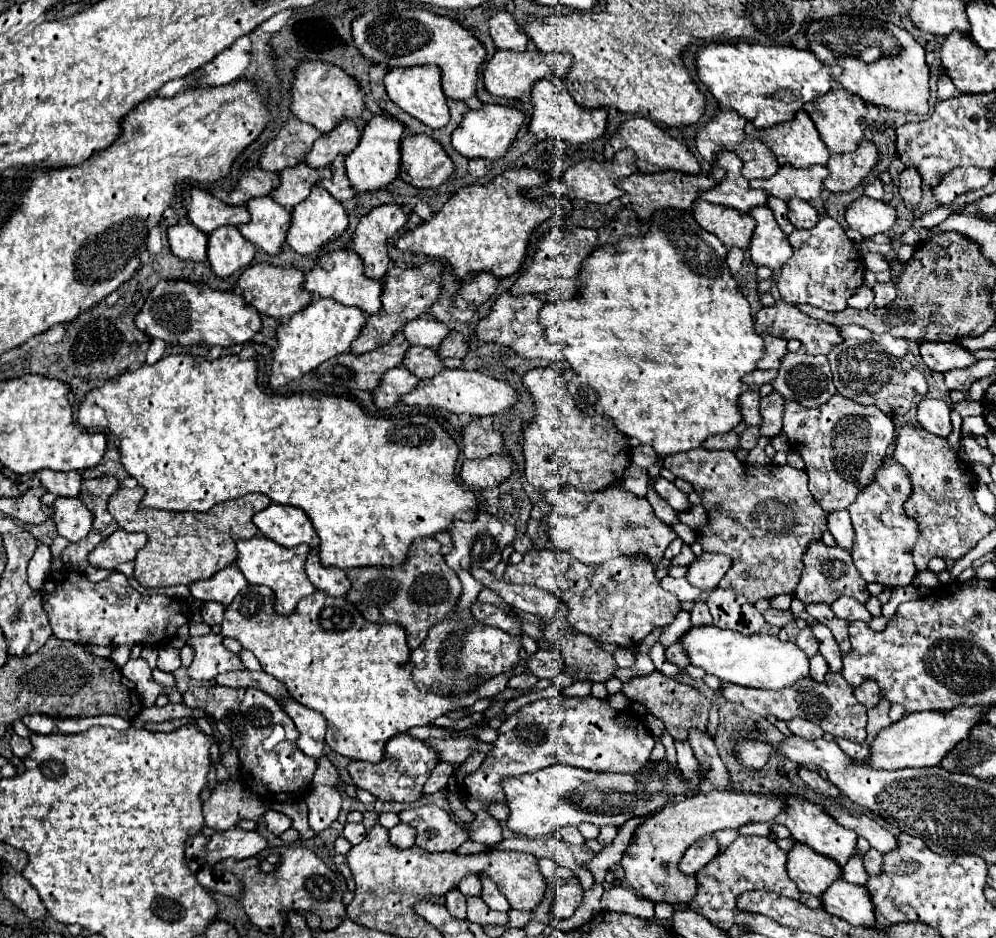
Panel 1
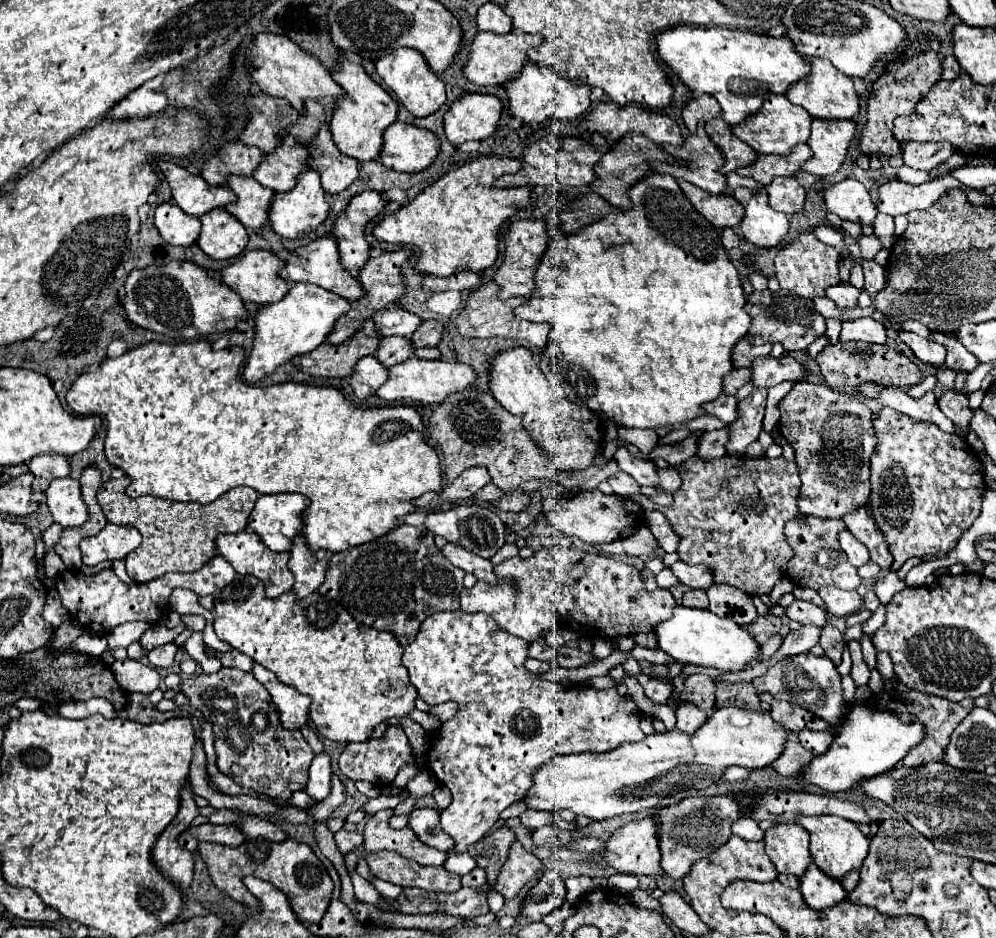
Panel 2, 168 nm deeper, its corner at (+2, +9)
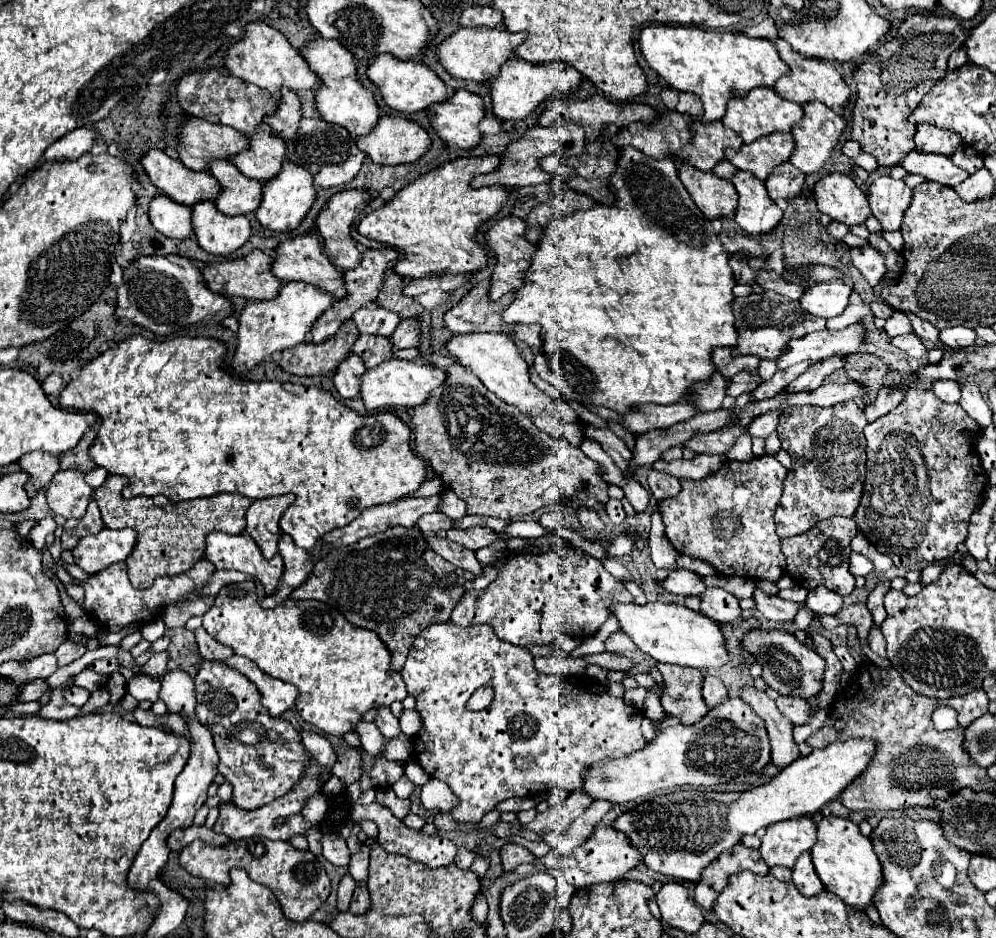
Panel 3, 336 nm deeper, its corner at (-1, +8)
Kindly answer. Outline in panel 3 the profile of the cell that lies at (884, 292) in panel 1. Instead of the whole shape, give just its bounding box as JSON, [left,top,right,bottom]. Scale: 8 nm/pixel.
[851,244,887,286]

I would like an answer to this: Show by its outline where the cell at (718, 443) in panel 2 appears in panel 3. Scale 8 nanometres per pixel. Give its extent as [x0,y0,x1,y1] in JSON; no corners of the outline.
[652,454,727,480]

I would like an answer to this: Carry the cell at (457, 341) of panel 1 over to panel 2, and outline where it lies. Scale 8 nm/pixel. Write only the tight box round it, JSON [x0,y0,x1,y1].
[412,321,444,347]

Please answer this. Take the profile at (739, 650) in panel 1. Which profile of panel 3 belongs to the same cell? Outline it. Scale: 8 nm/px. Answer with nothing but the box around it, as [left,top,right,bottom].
[609,602,729,668]

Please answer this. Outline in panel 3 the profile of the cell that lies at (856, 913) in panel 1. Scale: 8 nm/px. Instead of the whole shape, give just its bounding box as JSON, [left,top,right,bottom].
[793,852,823,896]

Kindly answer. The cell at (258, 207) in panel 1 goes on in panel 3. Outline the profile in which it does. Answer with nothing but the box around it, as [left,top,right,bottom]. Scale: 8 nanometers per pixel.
[209,158,261,216]

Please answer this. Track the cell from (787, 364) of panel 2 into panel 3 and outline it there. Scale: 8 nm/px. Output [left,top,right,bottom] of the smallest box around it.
[727,372,761,398]

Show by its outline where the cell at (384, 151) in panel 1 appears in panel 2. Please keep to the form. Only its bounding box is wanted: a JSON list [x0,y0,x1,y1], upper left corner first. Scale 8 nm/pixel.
[330,55,398,163]

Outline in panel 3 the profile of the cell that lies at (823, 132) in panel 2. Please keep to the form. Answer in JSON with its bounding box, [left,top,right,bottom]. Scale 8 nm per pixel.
[791,102,847,174]

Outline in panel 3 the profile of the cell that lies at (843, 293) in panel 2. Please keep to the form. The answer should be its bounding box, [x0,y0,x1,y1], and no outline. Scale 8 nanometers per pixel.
[799,280,851,318]

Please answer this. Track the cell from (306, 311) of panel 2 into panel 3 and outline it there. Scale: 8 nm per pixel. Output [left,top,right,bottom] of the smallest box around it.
[233,282,335,374]

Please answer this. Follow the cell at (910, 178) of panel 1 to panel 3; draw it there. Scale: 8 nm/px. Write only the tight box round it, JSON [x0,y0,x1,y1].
[915,122,963,156]

